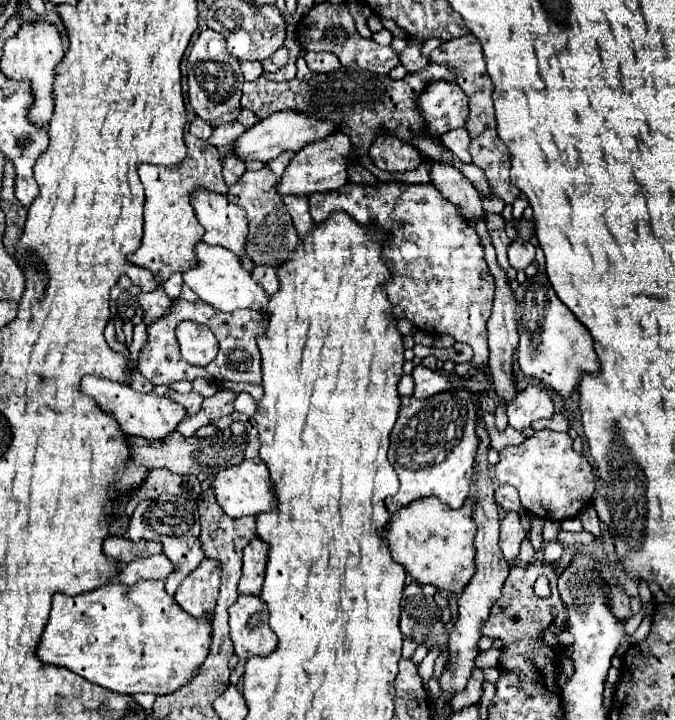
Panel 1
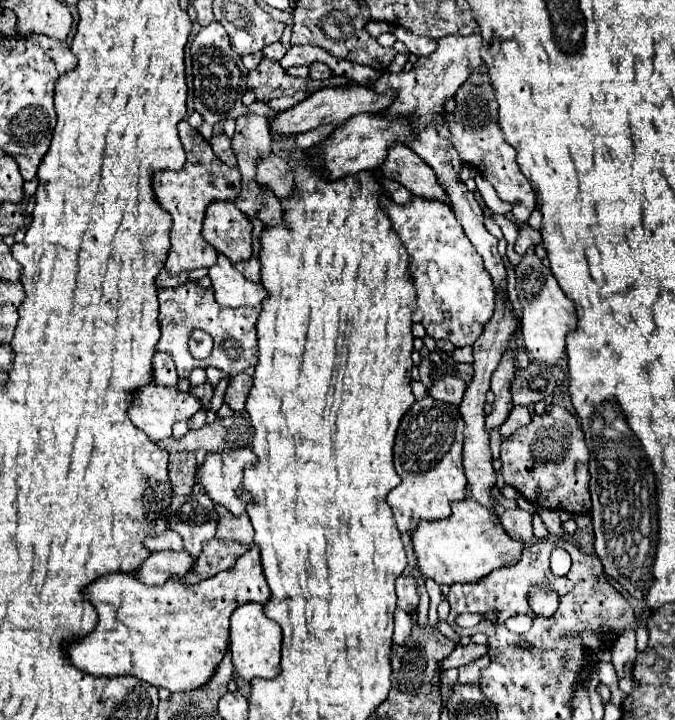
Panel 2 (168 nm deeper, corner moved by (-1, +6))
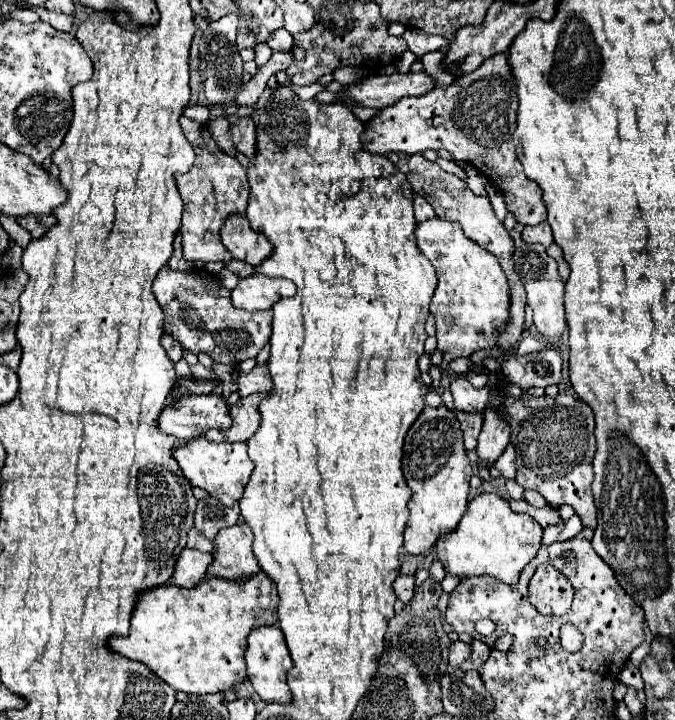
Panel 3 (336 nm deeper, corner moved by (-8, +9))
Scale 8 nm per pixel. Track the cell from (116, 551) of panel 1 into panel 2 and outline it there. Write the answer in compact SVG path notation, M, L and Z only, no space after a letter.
M165 531L161 535L155 537L147 537L145 545L149 551L161 551L161 549L173 549L173 551L181 551L183 549L183 539L181 535L177 535L175 531Z

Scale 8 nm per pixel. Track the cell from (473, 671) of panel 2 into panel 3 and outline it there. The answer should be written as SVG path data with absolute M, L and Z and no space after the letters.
M472 640L470 646L472 646L472 654L470 654L470 658L466 662L462 662L462 666L460 666L462 670L476 670L476 668L480 668L482 662L486 660L486 656L490 654L490 646L484 644L482 640Z

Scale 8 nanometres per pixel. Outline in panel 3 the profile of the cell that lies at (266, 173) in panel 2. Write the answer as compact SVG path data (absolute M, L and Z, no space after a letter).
M250 116L238 118L230 126L230 132L232 132L232 140L234 140L234 146L238 148L238 152L242 152L250 158L250 154L254 154L254 132L256 132L254 120Z

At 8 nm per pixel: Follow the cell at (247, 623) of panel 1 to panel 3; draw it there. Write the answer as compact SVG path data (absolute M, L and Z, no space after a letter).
M260 626L250 632L248 650L246 650L246 666L248 666L248 680L252 682L254 690L264 702L292 704L292 692L286 684L286 674L292 668L292 658L286 648L282 630L278 626Z

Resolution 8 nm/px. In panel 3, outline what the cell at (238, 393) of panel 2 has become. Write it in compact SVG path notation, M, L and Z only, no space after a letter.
M256 364L248 374L240 374L238 388L240 388L242 398L254 392L270 392L272 384L270 384L270 374L268 374L266 364Z

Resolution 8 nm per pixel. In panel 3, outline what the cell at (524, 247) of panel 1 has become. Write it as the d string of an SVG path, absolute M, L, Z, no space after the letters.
M540 222L538 226L526 226L522 230L522 240L526 244L542 244L542 246L550 246L552 240L552 230L548 222Z

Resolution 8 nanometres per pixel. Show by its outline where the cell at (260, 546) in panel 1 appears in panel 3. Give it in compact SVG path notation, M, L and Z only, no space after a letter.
M264 572L240 582L230 582L222 578L206 578L198 588L178 588L174 584L158 586L144 592L132 612L130 636L110 638L110 648L130 660L146 664L154 674L158 674L174 690L186 694L214 694L232 690L238 682L246 680L244 652L248 646L248 634L258 626L270 626L278 622L278 592L274 582Z

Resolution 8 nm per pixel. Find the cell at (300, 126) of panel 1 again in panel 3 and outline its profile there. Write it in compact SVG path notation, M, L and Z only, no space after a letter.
M422 70L390 76L368 76L356 84L346 86L346 94L360 106L382 110L396 104L404 96L422 96L432 88L436 88L434 78Z

